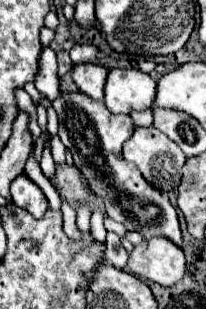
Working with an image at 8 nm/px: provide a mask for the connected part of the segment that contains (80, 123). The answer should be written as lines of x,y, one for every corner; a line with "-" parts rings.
60,93
52,105
60,117
60,141
72,151
74,165
86,177
90,189
102,197
108,217
122,223
126,231
138,231
144,239
166,237
182,249
184,241
178,215
168,195
152,187
138,167
122,157
122,145
134,133
132,119
126,115
110,115
102,101
94,101
84,93

